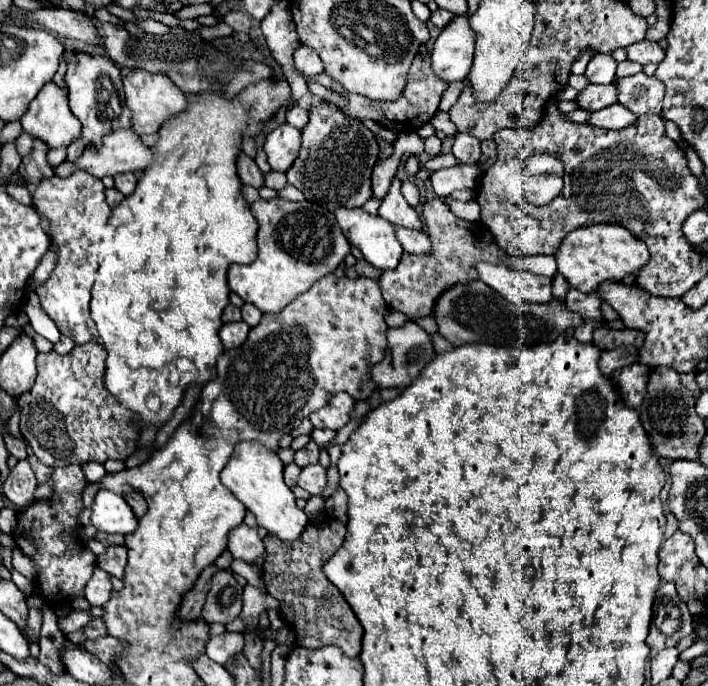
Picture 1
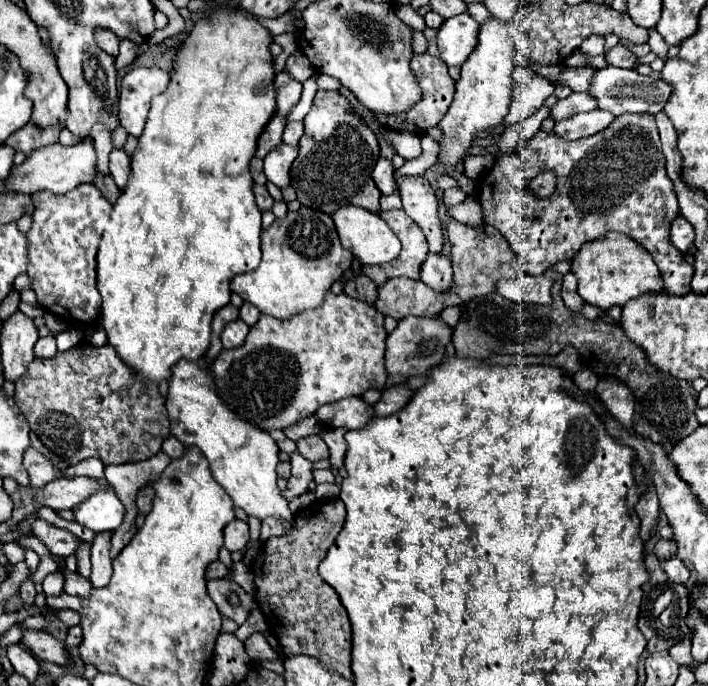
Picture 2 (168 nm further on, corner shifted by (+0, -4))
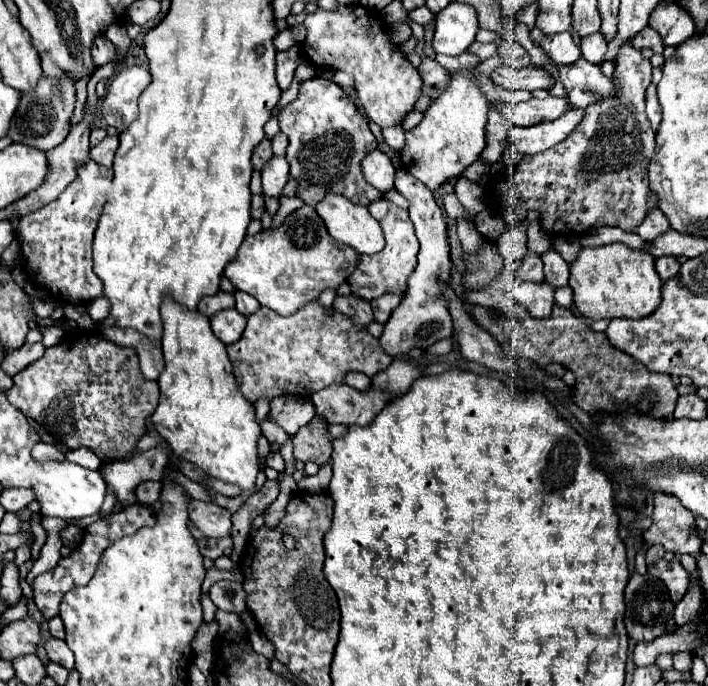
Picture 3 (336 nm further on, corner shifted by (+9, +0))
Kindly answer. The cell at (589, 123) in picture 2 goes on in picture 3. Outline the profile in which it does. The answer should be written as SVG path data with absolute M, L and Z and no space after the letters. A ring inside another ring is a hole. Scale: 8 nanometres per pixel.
M569 110L565 112L565 116L559 116L553 122L545 122L545 124L535 124L529 128L511 128L509 132L509 140L513 142L513 148L519 154L537 154L543 152L547 148L551 148L553 144L559 144L561 140L565 140L565 136L569 136L573 132L573 128L581 122L583 110Z

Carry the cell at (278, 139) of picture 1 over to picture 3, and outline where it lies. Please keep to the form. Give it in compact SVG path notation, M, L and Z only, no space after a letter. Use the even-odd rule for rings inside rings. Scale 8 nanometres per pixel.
M273 156L265 164L265 168L261 170L261 178L263 178L263 196L281 198L283 186L289 180L289 164L287 164L287 160Z

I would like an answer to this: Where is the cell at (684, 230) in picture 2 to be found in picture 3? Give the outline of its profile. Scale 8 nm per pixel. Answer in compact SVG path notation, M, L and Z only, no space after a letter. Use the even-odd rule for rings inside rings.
M653 208L653 210L649 210L647 212L647 216L645 216L645 220L637 226L637 234L643 238L643 240L653 240L653 238L657 238L657 236L661 236L663 232L667 232L669 230L669 224L667 224L667 218L657 210L657 208Z

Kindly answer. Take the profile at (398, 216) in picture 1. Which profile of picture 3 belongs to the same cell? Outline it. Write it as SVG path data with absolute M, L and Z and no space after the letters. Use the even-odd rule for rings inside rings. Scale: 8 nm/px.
M377 200L373 204L369 204L369 212L373 214L373 218L379 220L379 224L383 228L385 248L377 254L371 254L371 256L363 254L359 258L355 272L347 278L351 292L353 292L353 296L363 298L367 302L383 296L383 292L393 292L393 294L403 296L407 290L407 278L417 266L417 252L419 252L419 242L413 232L413 222L409 220L407 210L395 206L393 202L385 202L385 200Z

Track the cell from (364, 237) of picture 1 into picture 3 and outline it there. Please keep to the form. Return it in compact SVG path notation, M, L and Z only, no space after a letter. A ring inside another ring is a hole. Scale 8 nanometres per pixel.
M329 192L315 210L335 240L355 248L359 254L375 254L385 246L381 226L365 206L355 206L345 196Z

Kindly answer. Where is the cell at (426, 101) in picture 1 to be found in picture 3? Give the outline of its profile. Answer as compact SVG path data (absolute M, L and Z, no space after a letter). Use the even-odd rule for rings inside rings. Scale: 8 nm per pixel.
M425 56L419 66L419 74L423 78L423 94L421 94L415 110L425 112L429 108L429 104L433 100L437 100L437 96L441 92L445 92L445 88L449 86L449 72L437 60L431 60Z

